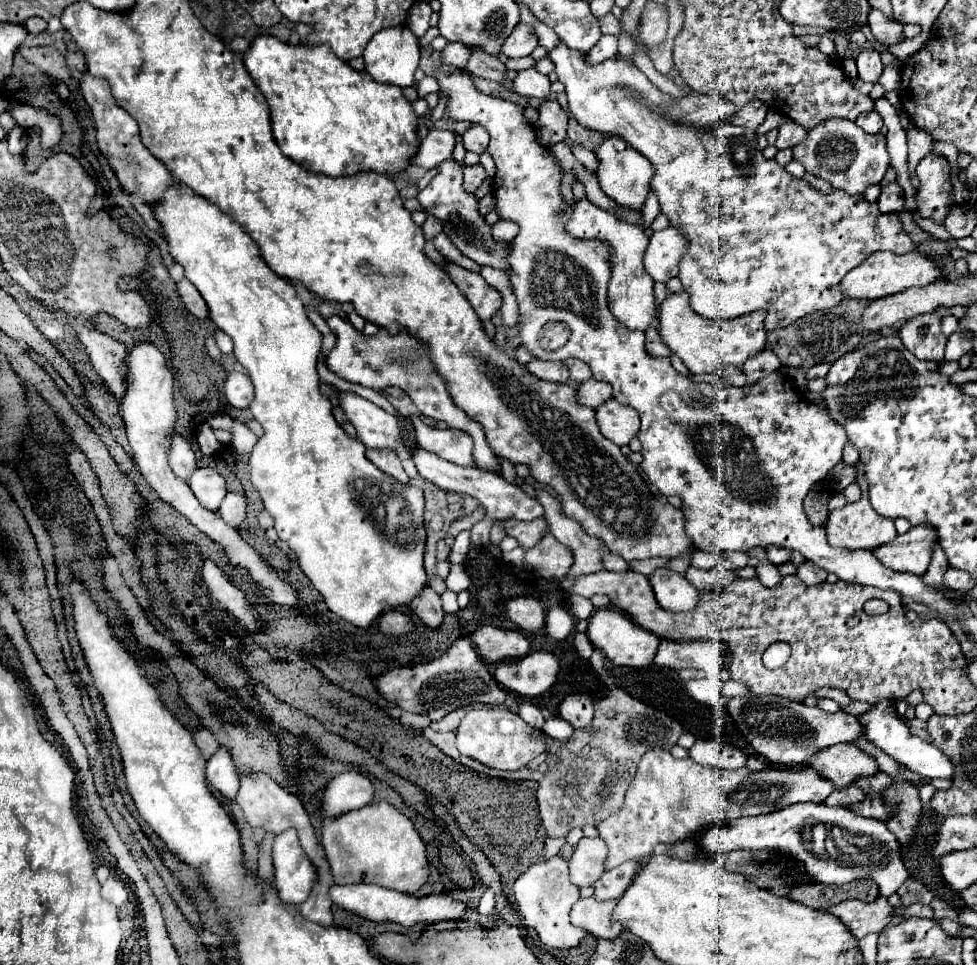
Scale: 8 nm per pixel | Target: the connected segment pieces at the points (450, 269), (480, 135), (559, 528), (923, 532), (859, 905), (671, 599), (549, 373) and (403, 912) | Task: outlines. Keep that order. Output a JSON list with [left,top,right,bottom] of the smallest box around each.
[[443,260,501,324],[463,124,489,154],[535,488,603,578],[873,526,935,574],[829,896,893,940],[649,568,697,612],[525,360,569,384],[329,884,465,926]]

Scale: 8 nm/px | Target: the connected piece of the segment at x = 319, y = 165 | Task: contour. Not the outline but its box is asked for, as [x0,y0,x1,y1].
[243,36,417,176]

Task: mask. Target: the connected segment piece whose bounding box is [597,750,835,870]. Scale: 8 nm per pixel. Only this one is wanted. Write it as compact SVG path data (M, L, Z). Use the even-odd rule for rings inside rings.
M651 750L639 762L637 776L627 788L623 808L597 826L601 840L609 848L605 870L649 854L661 842L673 844L687 840L705 826L713 826L713 822L721 824L741 816L769 814L795 802L823 802L833 788L829 780L821 778L811 768L795 772L775 768L761 772L749 768L719 770L705 768L691 758L677 760L665 750Z

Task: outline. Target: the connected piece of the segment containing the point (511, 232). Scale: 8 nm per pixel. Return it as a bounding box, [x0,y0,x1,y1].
[491,222,519,242]

